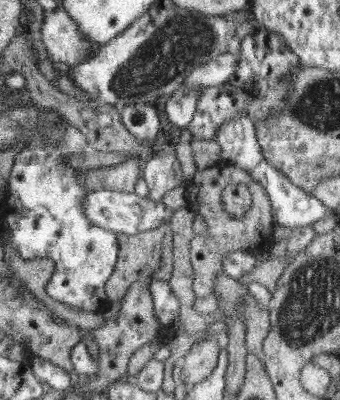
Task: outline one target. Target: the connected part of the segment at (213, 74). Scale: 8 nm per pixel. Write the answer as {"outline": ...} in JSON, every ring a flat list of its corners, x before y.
{"outline":[[234,50,193,70,183,85,192,87,215,87,225,84,237,72,241,56]]}

